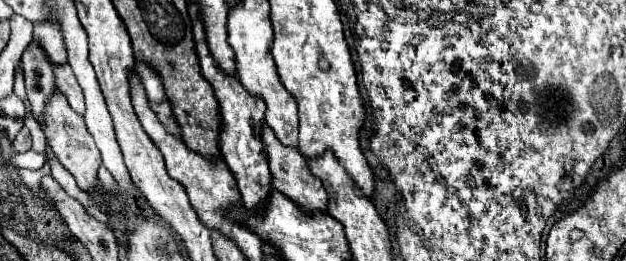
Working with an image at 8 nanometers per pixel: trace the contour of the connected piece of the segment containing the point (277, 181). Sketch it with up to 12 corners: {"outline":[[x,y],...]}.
{"outline":[[261,127],[273,187],[305,211],[325,211],[327,193],[305,157]]}

